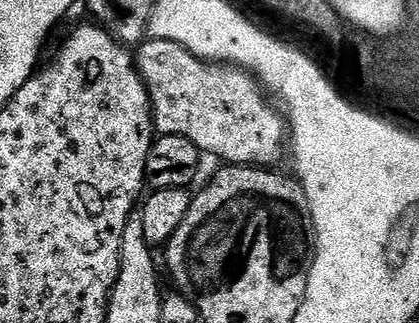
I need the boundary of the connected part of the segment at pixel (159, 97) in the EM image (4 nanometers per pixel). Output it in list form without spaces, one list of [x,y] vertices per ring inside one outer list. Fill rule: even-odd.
[[[146,39],[136,46],[135,60],[137,70],[149,88],[149,98],[153,104],[153,127],[158,134],[183,135],[183,139],[191,139],[191,143],[195,143],[202,154],[214,153],[215,156],[222,157],[222,162],[231,165],[273,167],[284,153],[286,156],[286,118],[267,96],[254,74],[236,65],[204,61],[179,43],[156,39]]]

